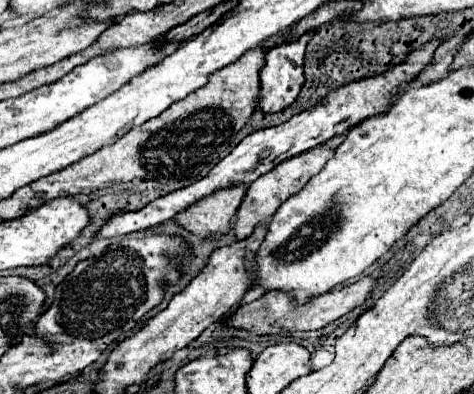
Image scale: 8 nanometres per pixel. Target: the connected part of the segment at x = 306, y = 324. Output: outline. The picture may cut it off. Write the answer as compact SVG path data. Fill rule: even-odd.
M362 277L362 279L358 279L352 285L328 291L326 295L320 295L318 299L312 299L310 303L306 303L302 307L294 307L294 303L290 303L290 299L286 299L286 295L282 295L282 291L272 291L272 293L262 295L256 301L244 303L236 311L232 311L232 315L228 319L228 327L244 329L244 331L248 331L252 335L276 335L280 331L322 329L324 325L340 319L342 315L346 315L354 307L362 305L366 301L366 297L372 293L374 287L376 287L376 279L374 277Z

